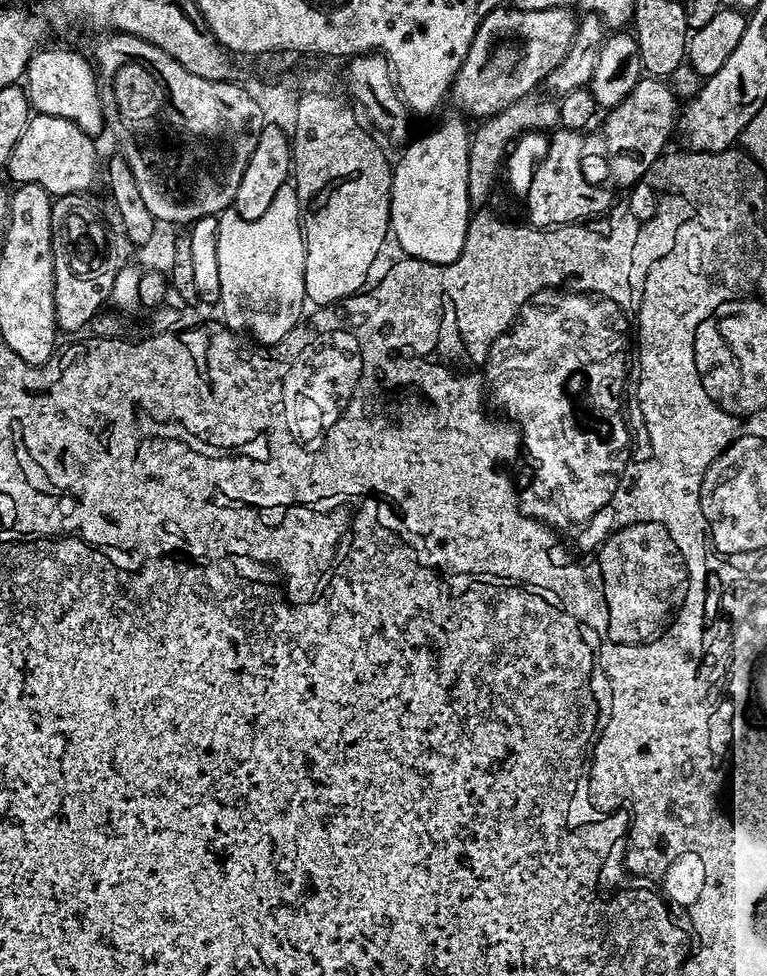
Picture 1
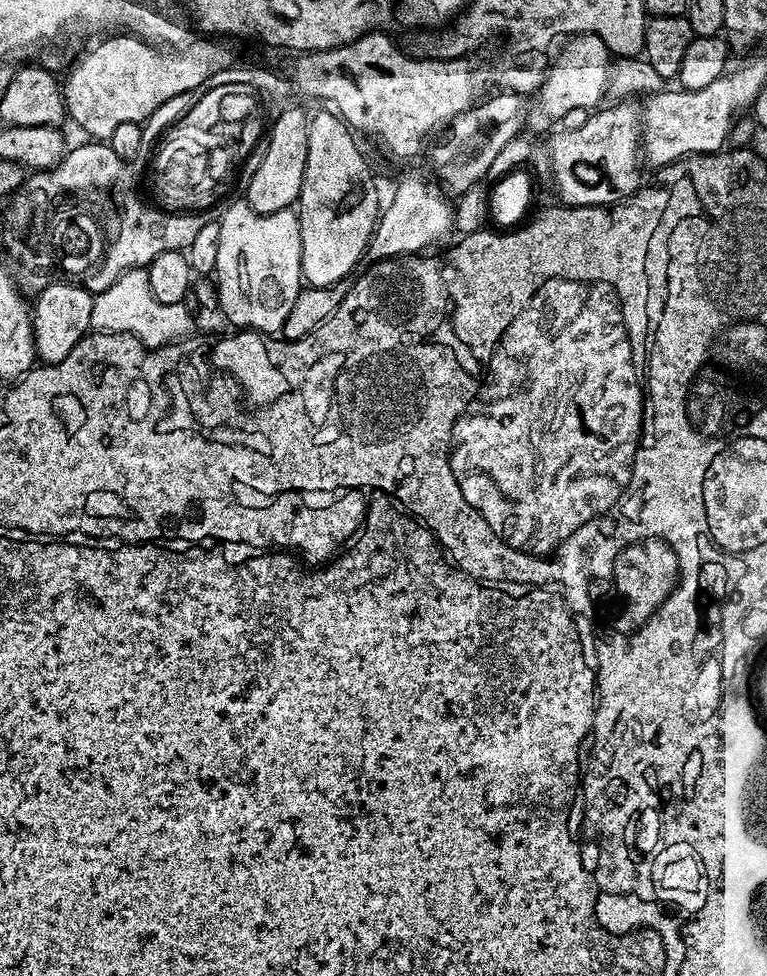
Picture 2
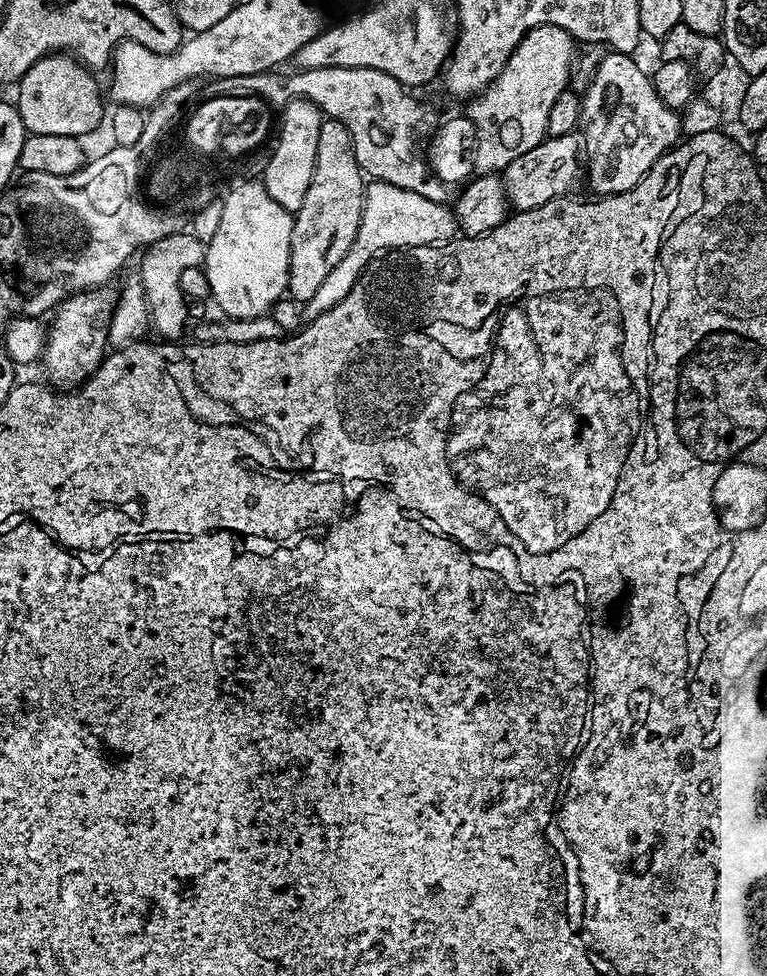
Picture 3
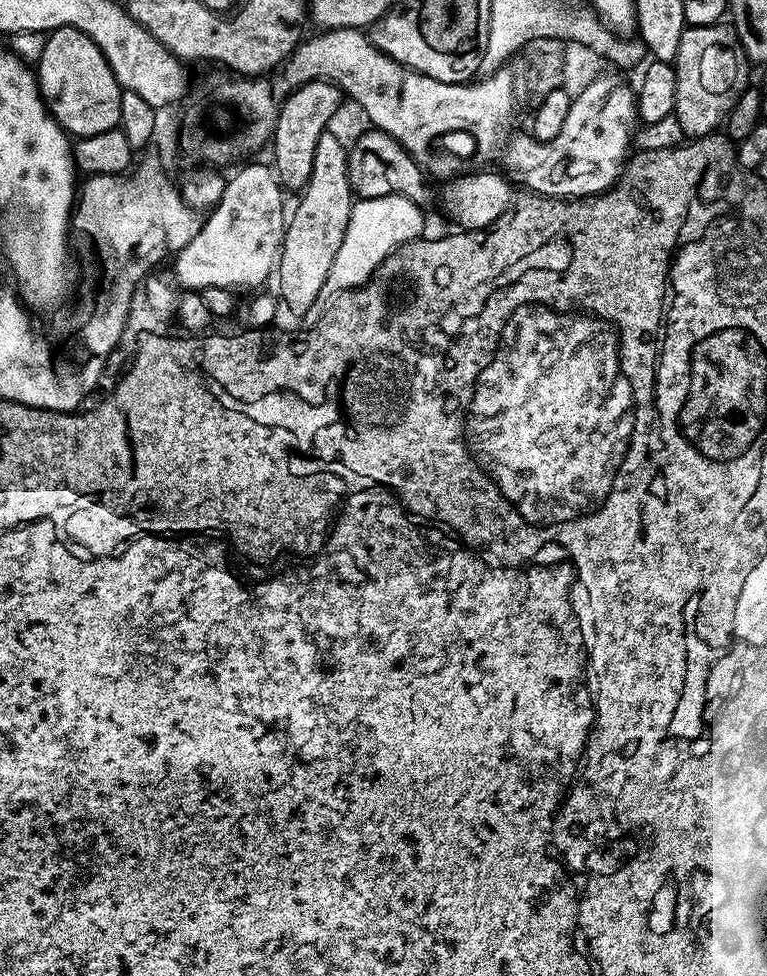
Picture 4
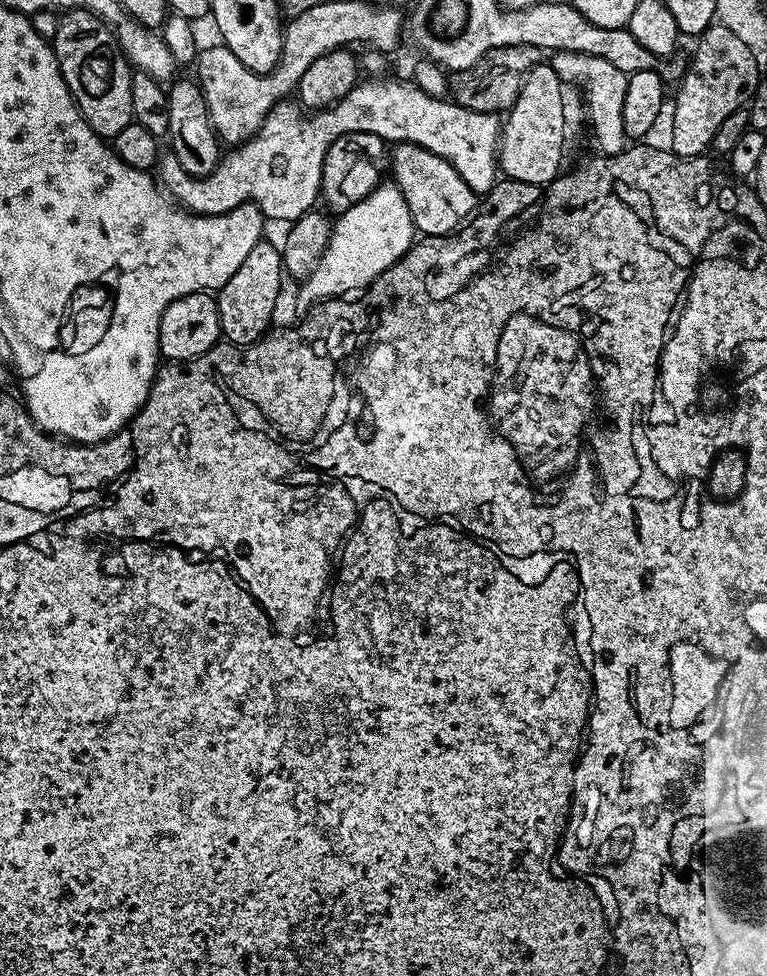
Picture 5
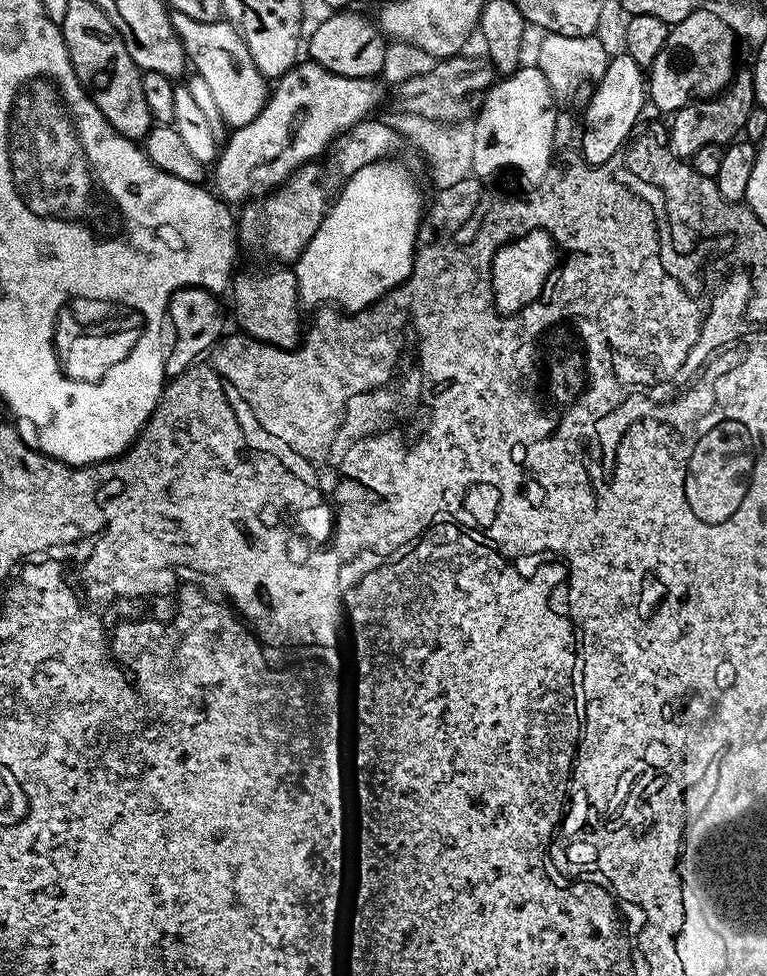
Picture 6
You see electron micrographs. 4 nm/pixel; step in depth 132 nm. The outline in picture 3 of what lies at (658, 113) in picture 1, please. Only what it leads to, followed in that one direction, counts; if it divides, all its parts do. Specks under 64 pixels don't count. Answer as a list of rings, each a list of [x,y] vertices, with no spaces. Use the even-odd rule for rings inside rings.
[[[579,135],[553,136],[545,138],[538,146],[522,154],[521,157],[514,158],[502,171],[502,181],[504,185],[504,197],[507,203],[517,212],[534,210],[540,208],[546,202],[558,200],[569,195],[568,192],[576,184],[576,179],[580,176],[580,152],[582,156],[582,140]]]

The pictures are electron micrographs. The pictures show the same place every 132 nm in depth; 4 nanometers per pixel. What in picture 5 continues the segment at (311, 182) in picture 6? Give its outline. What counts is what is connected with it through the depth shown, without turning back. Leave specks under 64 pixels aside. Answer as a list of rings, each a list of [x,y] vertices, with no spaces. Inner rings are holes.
[[[342,134],[342,138],[330,146],[324,159],[324,173],[320,183],[323,203],[328,203],[333,208],[333,213],[345,212],[347,208],[366,199],[382,183],[383,176],[380,175],[387,173],[389,168],[390,148],[386,141],[378,138],[378,134]]]

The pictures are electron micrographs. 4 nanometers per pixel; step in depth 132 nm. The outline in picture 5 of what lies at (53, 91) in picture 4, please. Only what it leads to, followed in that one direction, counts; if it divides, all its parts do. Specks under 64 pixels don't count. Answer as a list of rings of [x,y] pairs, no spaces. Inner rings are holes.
[[[74,8],[59,17],[57,34],[50,43],[60,63],[62,78],[88,127],[97,136],[105,138],[122,134],[122,130],[126,130],[126,126],[134,120],[130,102],[130,82],[134,69],[124,57],[115,31],[93,12]]]

